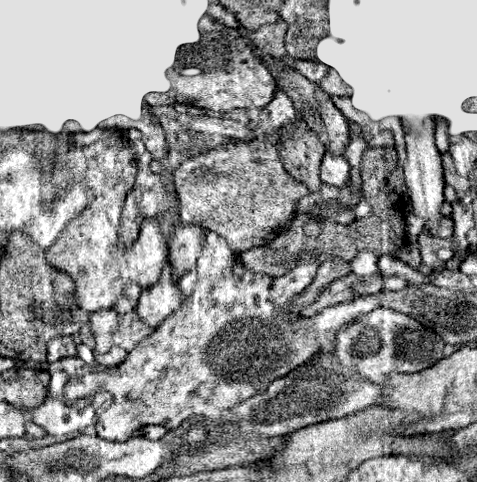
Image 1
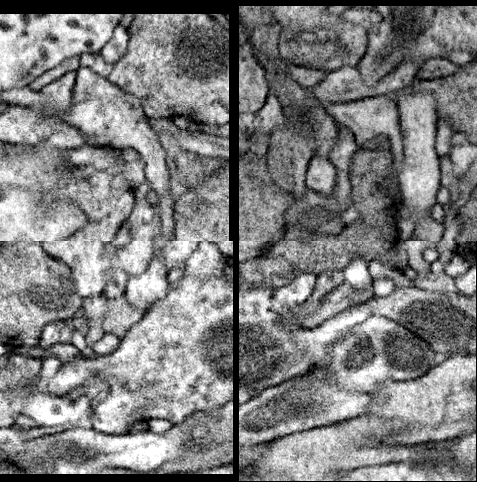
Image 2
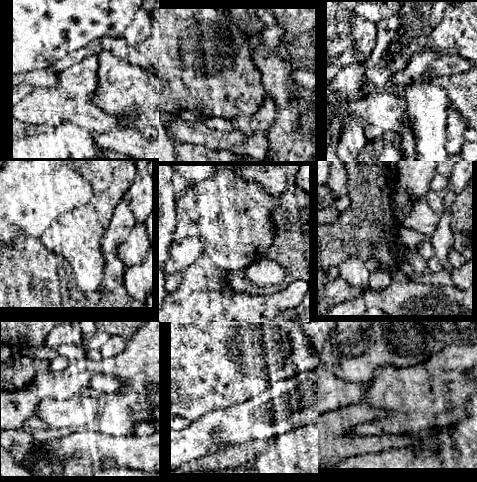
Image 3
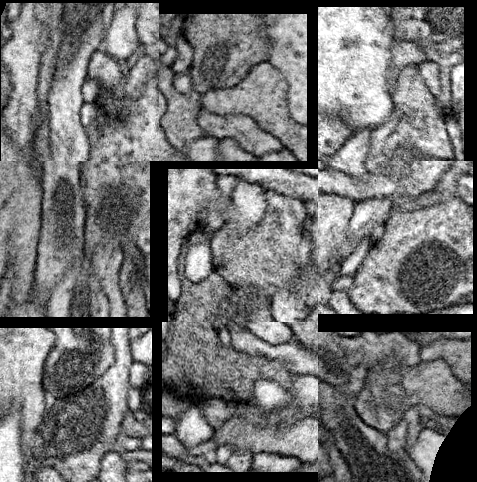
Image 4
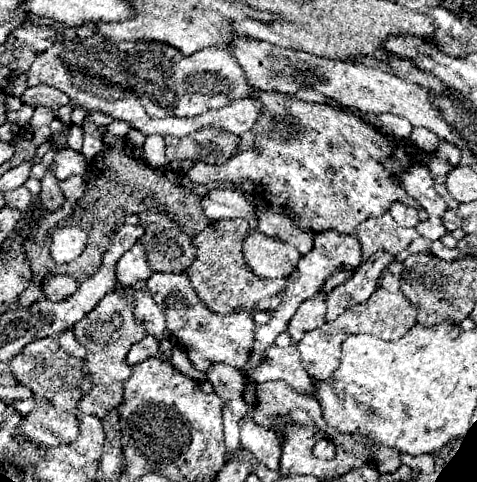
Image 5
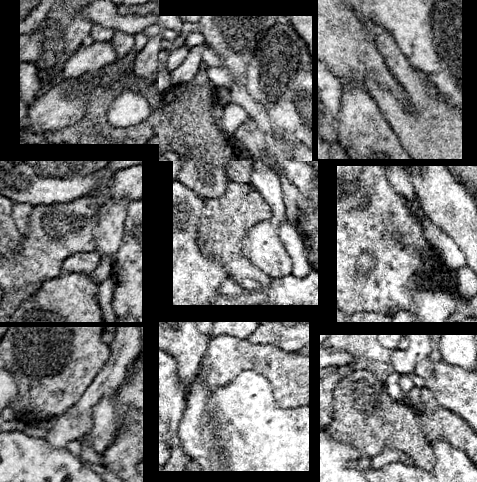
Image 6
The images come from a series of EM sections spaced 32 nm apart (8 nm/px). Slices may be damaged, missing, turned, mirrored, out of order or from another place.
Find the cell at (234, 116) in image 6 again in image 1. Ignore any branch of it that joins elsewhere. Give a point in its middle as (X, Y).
(364, 265)

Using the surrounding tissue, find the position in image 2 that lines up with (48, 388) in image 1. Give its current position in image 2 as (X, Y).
(39, 376)

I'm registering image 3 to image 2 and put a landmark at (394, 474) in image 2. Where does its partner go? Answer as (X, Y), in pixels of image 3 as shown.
(396, 462)

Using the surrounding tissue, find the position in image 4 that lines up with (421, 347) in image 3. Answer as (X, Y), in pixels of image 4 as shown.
(55, 385)

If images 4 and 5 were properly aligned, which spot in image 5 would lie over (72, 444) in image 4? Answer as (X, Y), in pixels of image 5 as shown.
(76, 66)

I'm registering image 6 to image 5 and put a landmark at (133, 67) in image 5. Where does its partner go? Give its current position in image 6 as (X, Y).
(269, 39)

